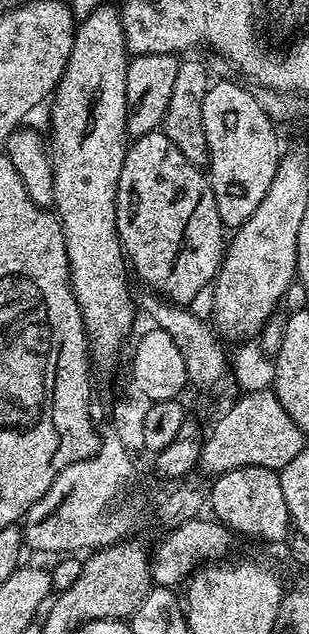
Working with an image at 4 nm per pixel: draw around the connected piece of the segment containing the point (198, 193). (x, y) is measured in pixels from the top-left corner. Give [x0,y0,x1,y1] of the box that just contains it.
[117,131,227,307]

